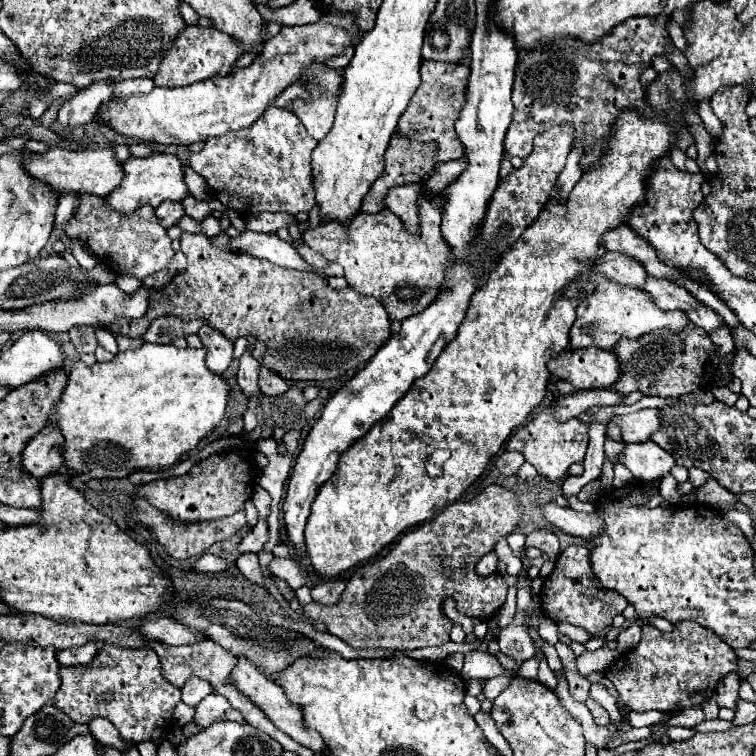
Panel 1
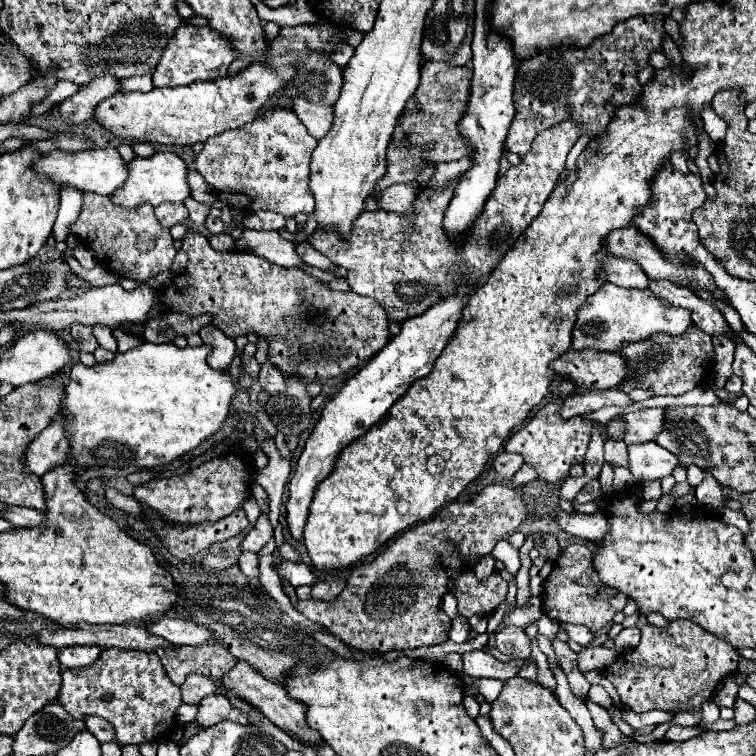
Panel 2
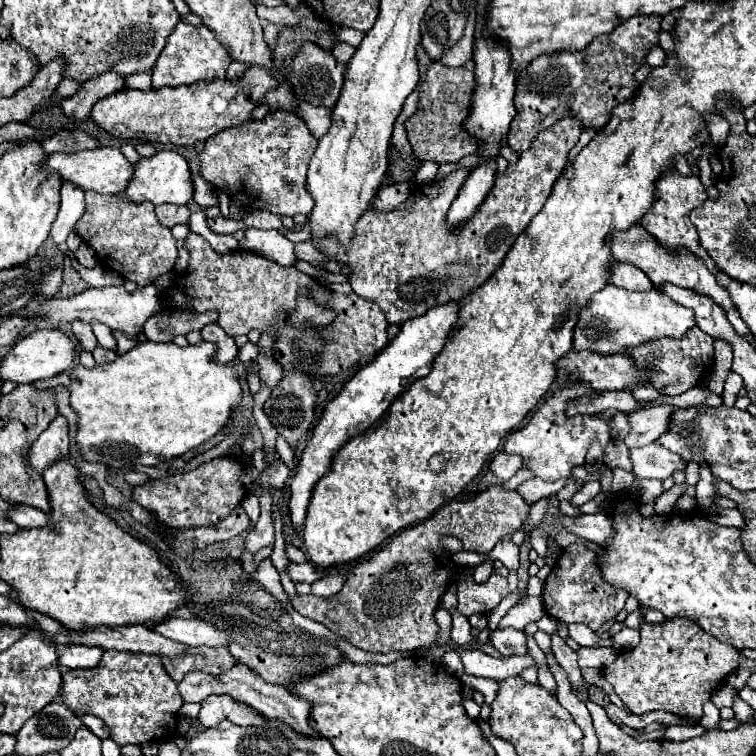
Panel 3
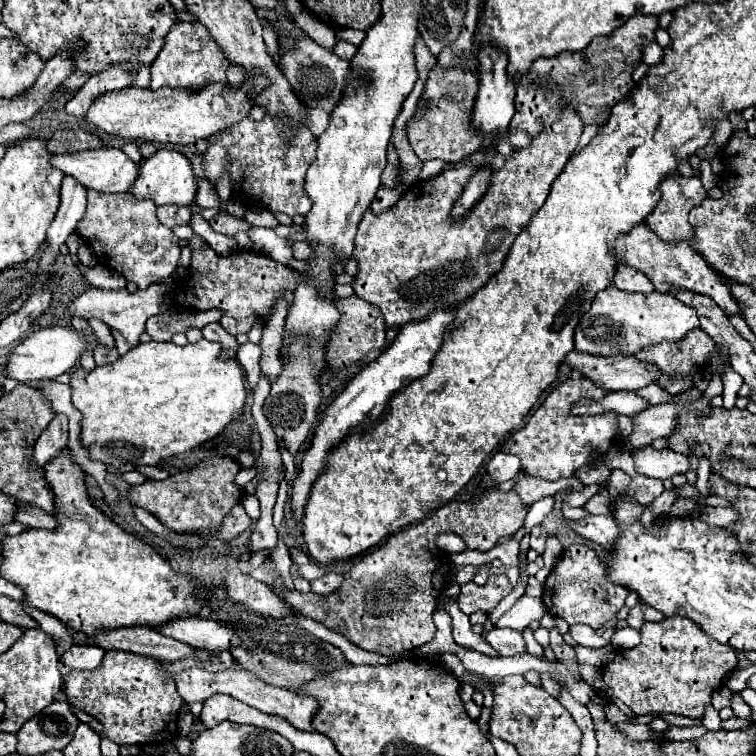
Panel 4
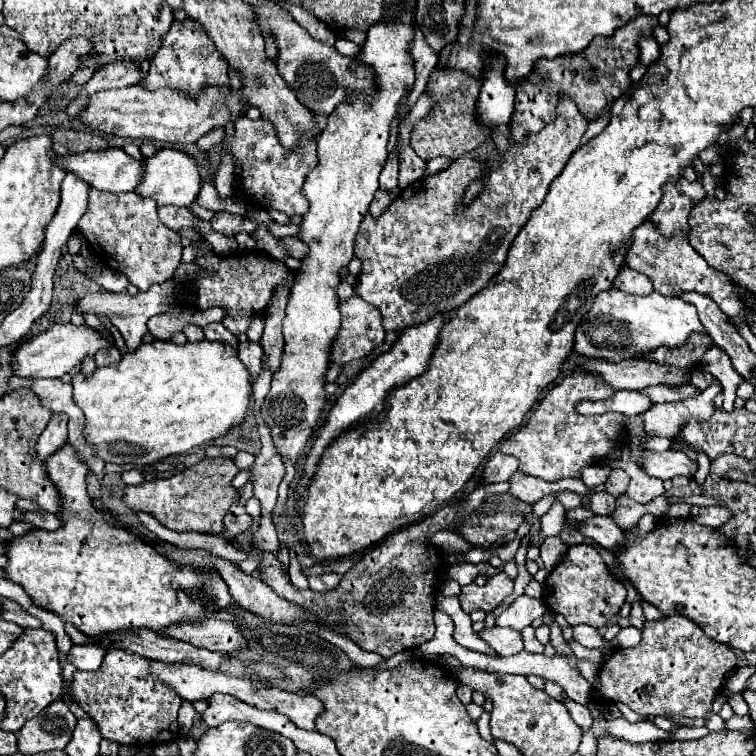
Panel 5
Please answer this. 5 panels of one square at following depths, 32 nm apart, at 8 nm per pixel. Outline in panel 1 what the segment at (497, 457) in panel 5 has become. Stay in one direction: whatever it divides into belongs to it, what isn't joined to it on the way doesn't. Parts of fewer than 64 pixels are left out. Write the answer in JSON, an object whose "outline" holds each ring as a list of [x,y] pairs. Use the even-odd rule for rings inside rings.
{"outline":[[[502,452],[494,462],[494,466],[504,476],[514,476],[522,464],[524,464],[524,458],[520,452]]]}

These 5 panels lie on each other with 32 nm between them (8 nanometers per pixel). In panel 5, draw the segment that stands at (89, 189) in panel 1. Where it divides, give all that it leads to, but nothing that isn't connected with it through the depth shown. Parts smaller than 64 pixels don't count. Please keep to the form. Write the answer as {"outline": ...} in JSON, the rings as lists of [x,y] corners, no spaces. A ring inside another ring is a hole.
{"outline":[[[120,148],[108,150],[88,150],[76,156],[58,156],[58,166],[78,174],[96,190],[106,192],[132,192],[138,180],[144,176],[144,158],[134,160]]]}

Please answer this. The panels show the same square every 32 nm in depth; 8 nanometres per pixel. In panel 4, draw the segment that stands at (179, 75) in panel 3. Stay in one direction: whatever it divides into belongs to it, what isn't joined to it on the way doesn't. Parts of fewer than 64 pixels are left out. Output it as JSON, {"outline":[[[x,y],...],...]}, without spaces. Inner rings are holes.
{"outline":[[[176,22],[168,36],[164,38],[164,46],[158,52],[156,60],[150,66],[150,90],[158,90],[164,86],[170,88],[186,88],[186,90],[198,90],[206,84],[214,82],[228,82],[226,80],[226,68],[230,62],[224,58],[208,30],[200,22]]]}

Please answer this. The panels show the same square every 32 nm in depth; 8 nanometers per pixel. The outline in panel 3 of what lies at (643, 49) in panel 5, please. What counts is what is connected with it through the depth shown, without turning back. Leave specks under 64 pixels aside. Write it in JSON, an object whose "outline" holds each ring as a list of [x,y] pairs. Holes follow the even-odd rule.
{"outline":[[[652,46],[652,48],[648,50],[646,64],[650,64],[650,66],[662,66],[662,64],[664,64],[664,58],[666,58],[664,50],[662,50],[660,46]]]}

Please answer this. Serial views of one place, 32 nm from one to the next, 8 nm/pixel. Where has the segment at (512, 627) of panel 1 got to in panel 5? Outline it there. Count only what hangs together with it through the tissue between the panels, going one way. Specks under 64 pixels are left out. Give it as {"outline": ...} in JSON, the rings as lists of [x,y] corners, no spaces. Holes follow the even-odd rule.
{"outline":[[[484,628],[482,632],[478,632],[478,636],[498,654],[498,656],[514,656],[516,652],[524,650],[522,646],[522,636],[518,630],[512,628]]]}

